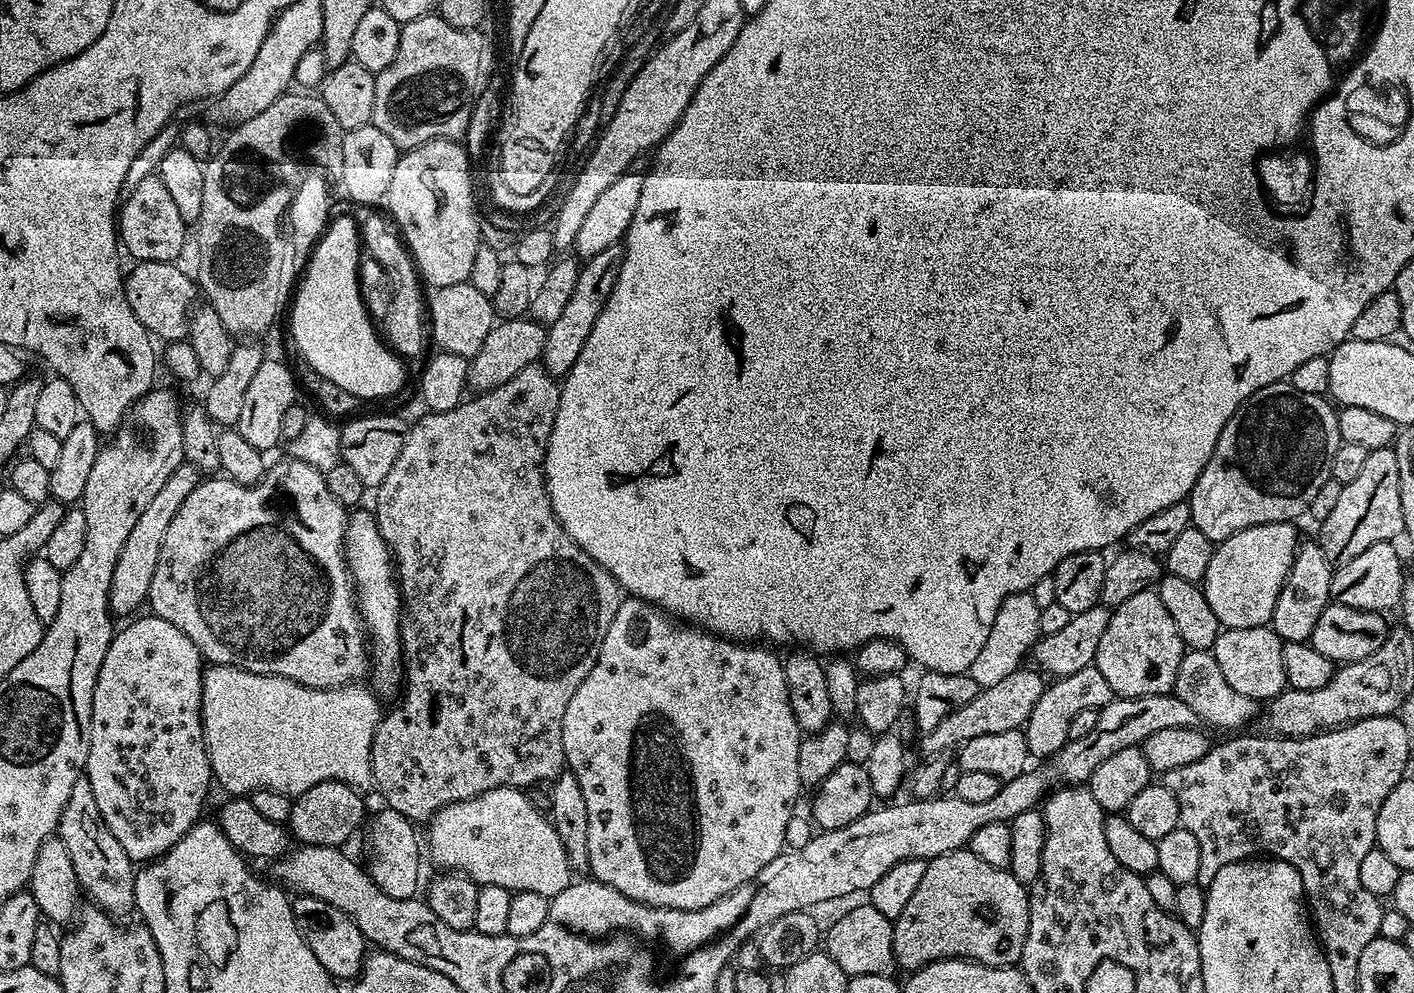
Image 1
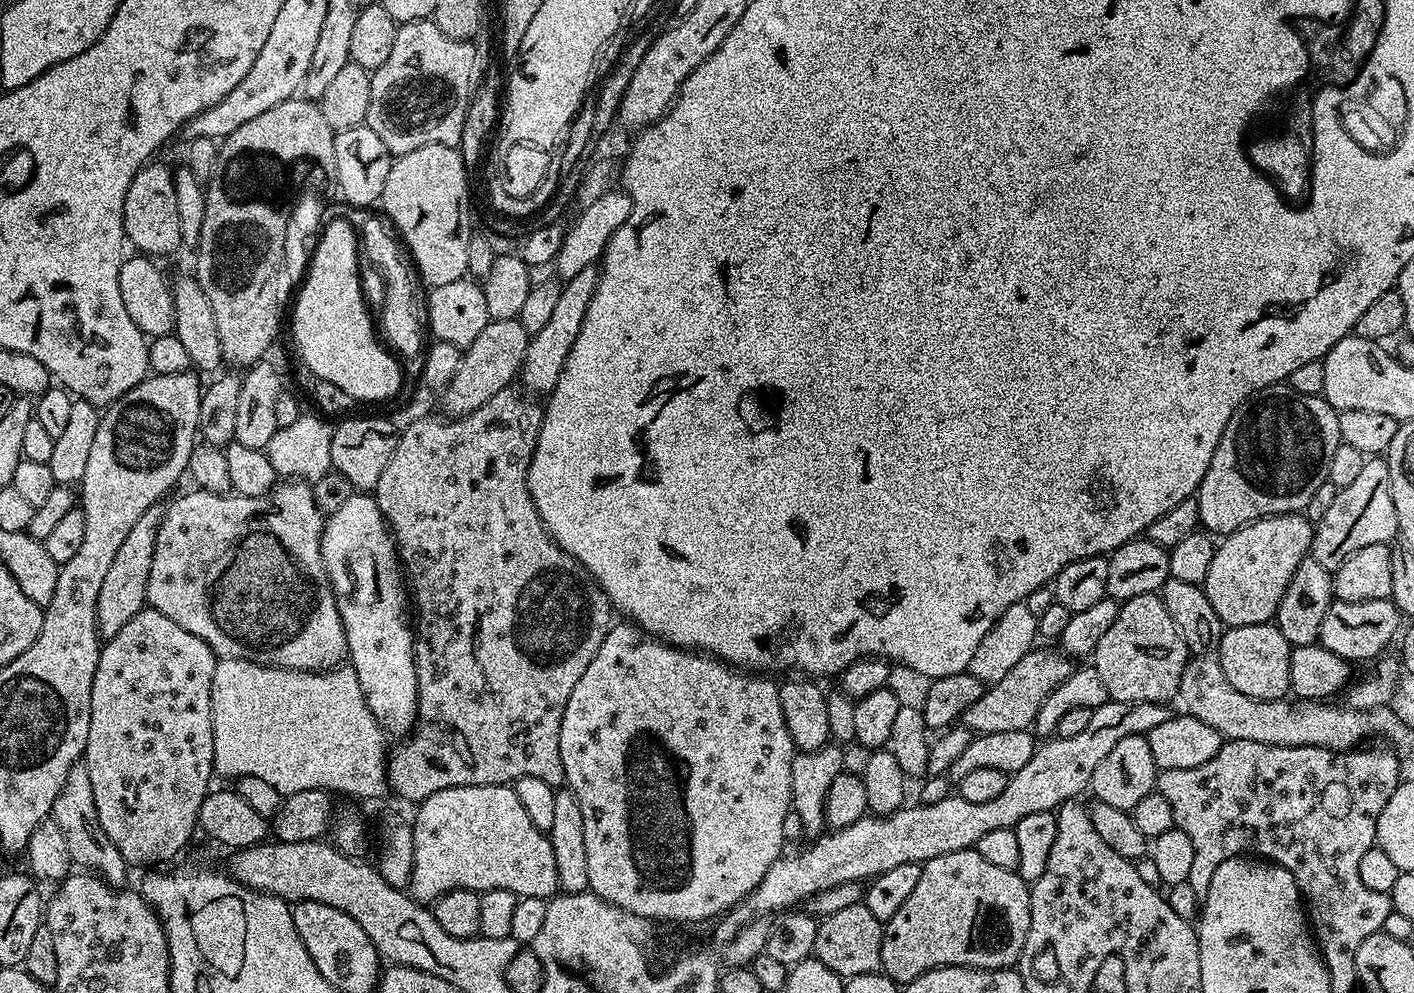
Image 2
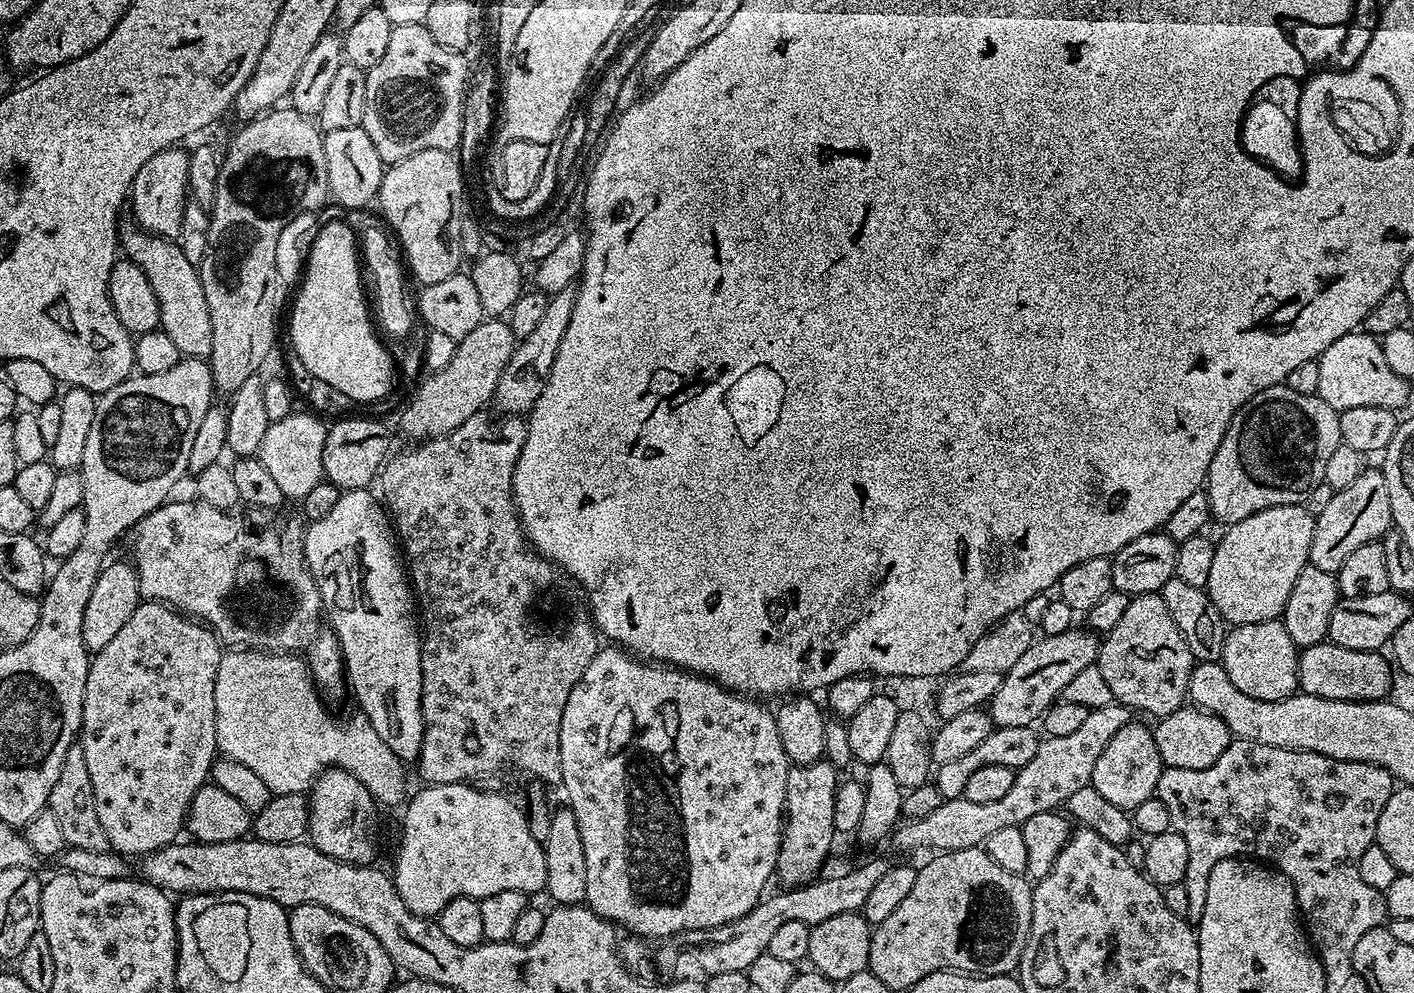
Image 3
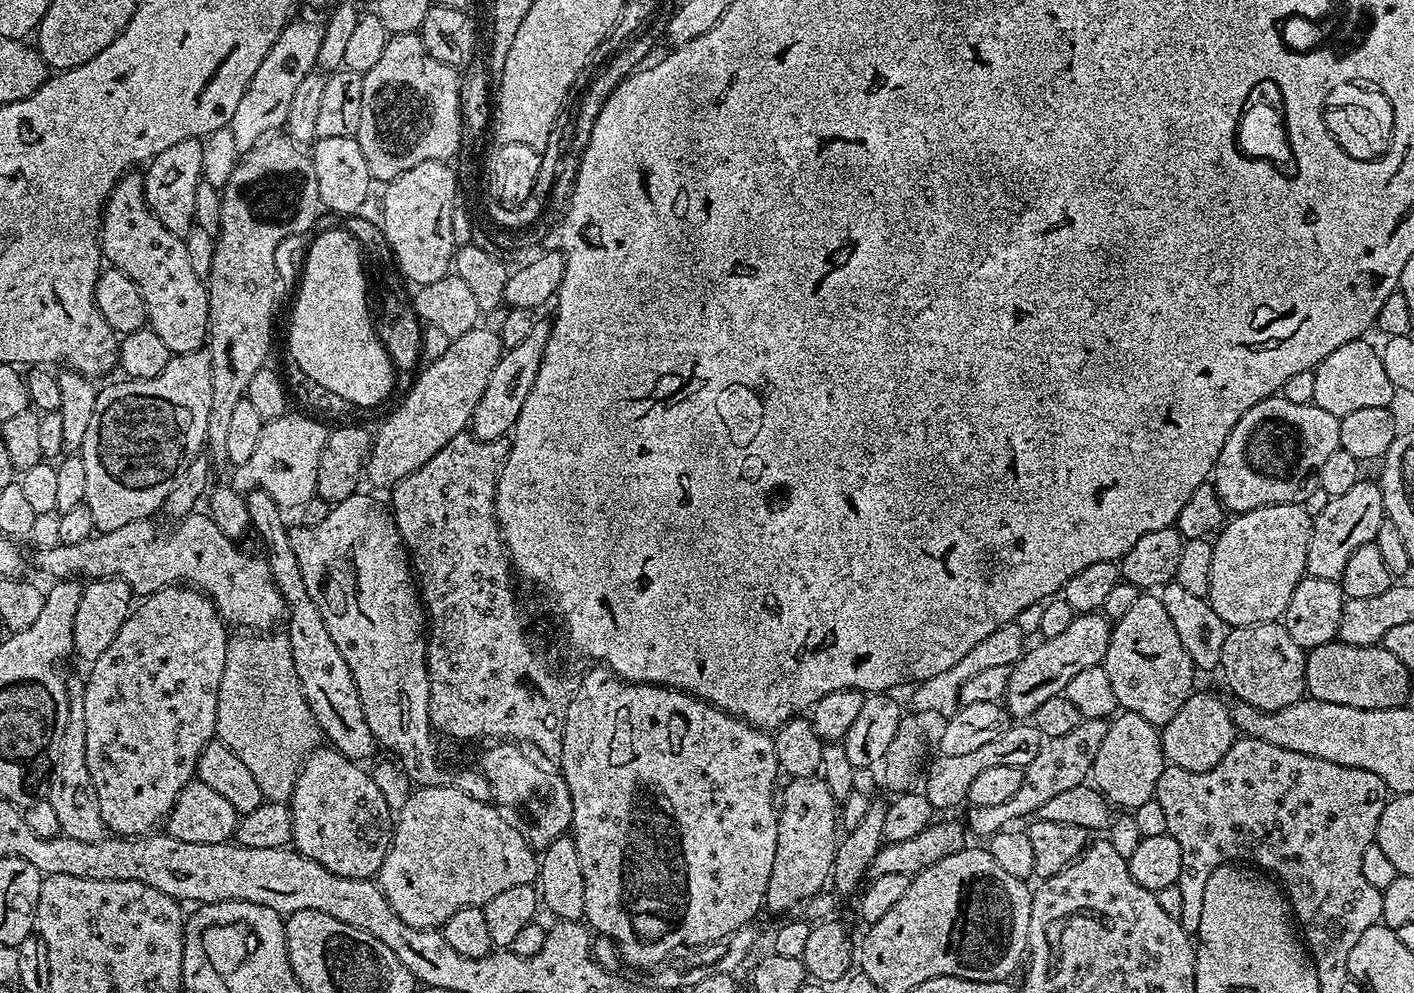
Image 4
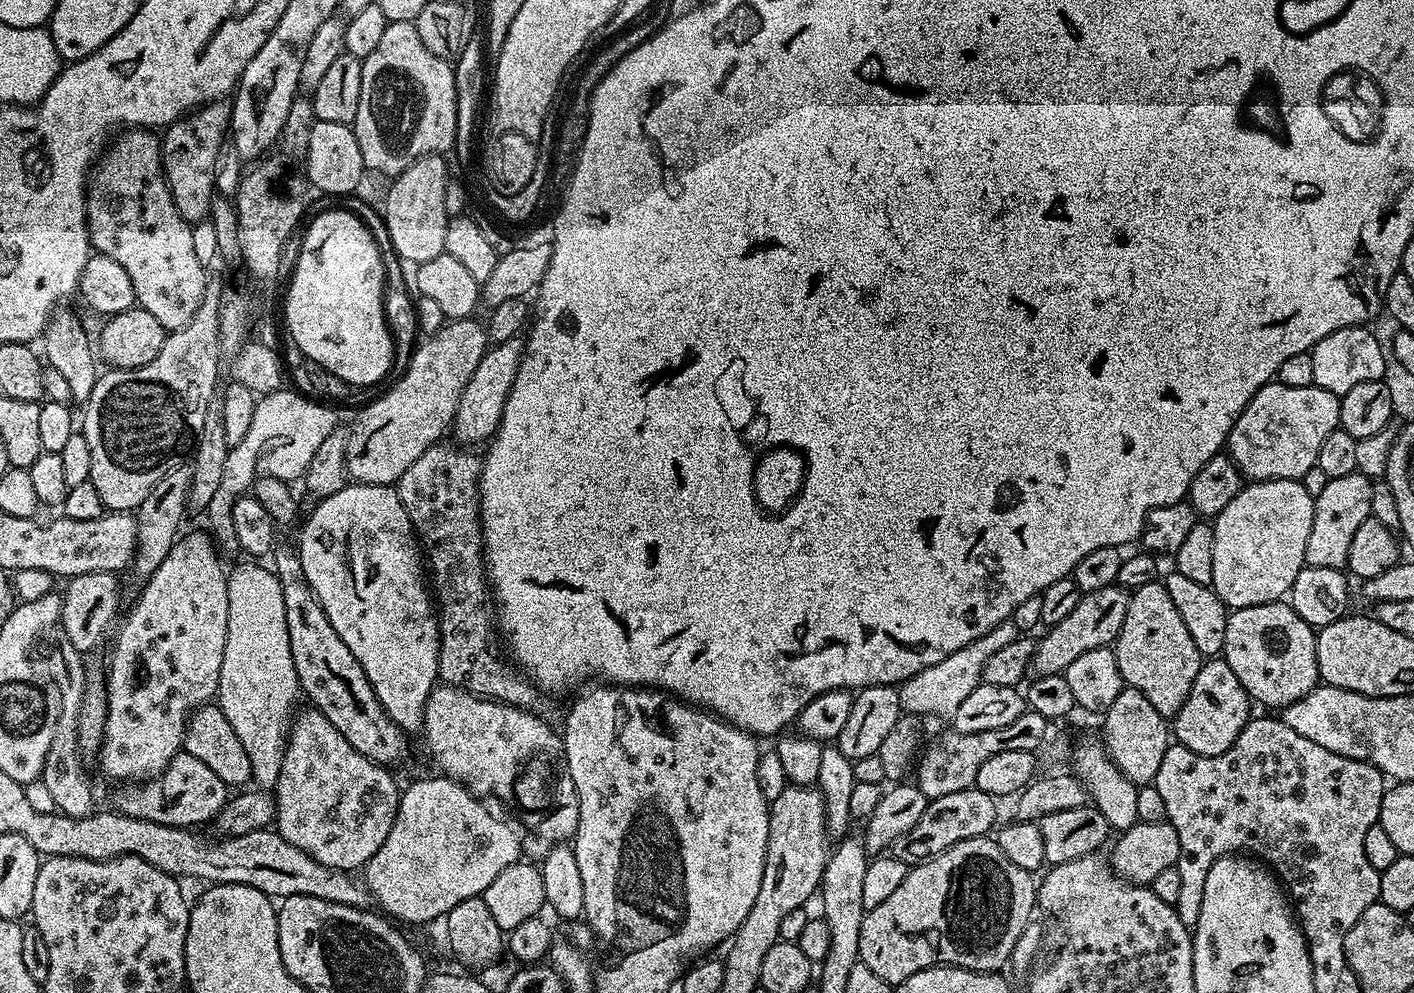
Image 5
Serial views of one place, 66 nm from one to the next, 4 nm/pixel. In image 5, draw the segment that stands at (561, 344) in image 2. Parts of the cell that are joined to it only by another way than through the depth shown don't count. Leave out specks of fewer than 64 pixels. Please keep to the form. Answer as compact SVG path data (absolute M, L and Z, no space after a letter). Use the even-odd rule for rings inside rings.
M517 338L488 348L458 404L456 420L453 421L451 427L451 431L454 434L456 432L457 442L460 443L457 445L476 446L472 444L480 443L483 445L496 435L502 422L508 395L520 368L520 359L524 357L524 345L525 341Z

